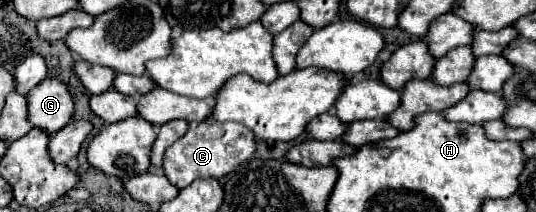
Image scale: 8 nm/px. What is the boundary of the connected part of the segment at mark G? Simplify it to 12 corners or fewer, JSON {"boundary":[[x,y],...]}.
{"boundary":[[45,78],[27,94],[29,122],[49,136],[73,114],[67,86]]}

